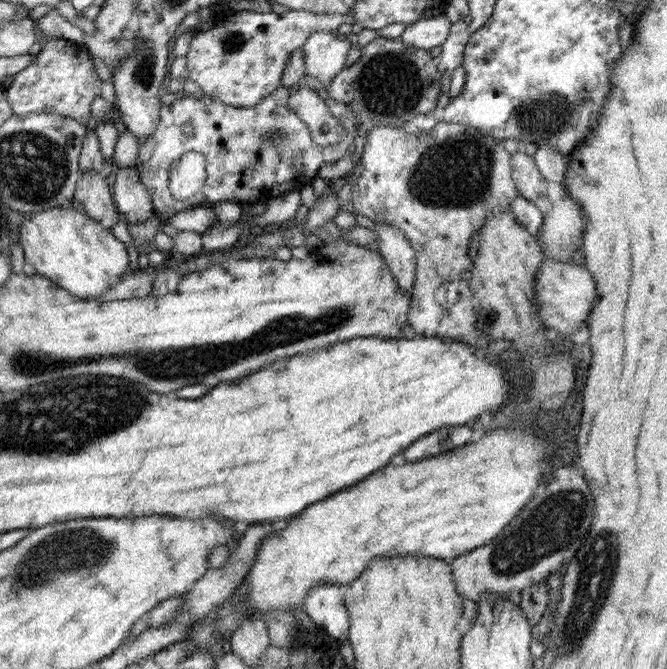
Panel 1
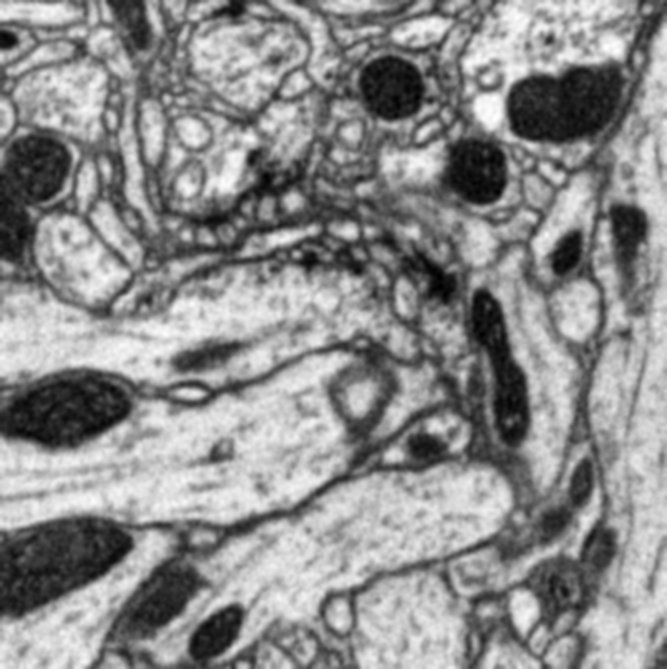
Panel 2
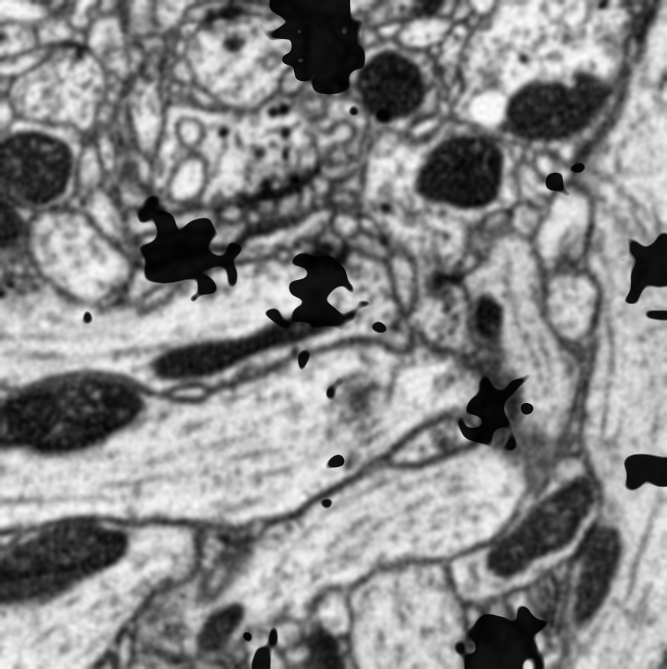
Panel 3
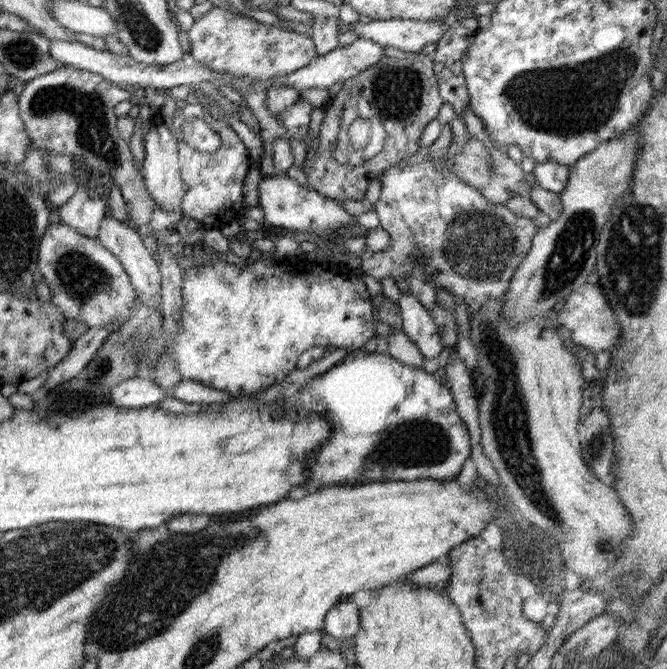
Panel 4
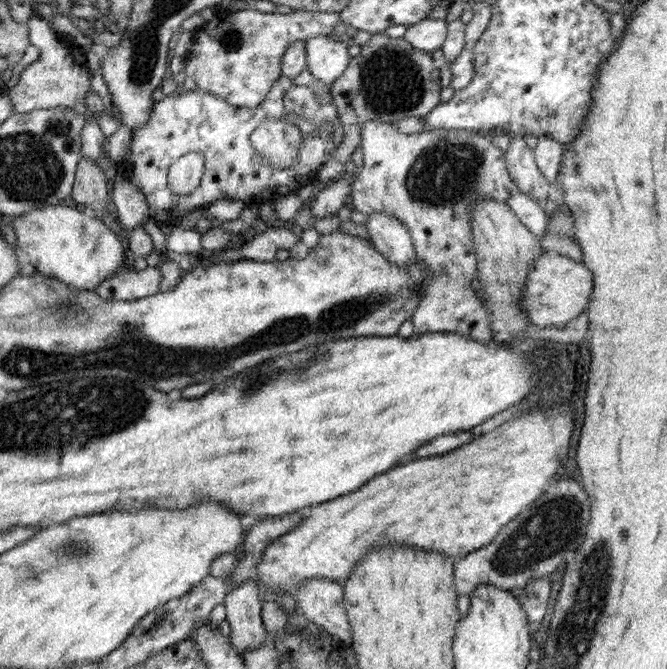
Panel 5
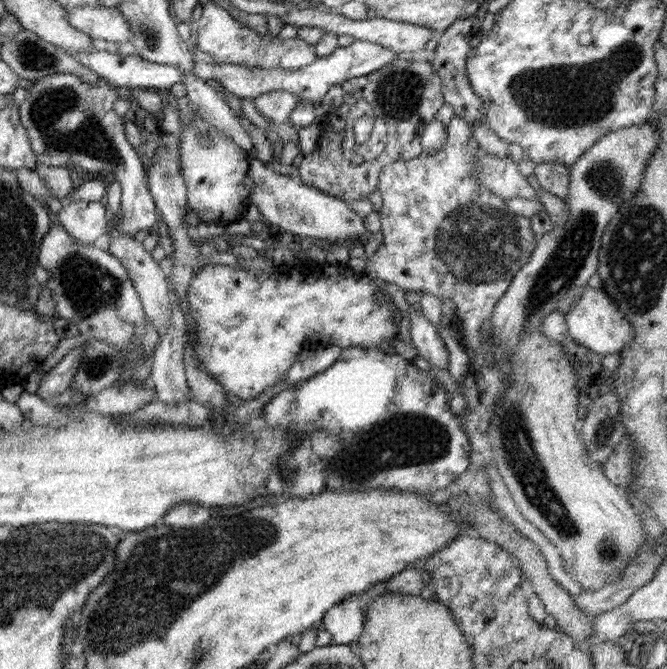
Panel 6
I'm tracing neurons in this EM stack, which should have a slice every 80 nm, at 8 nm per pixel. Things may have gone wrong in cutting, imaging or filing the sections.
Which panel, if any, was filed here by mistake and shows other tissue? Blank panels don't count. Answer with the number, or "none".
none

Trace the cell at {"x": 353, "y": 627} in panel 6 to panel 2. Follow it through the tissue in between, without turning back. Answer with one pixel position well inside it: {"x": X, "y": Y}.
{"x": 337, "y": 615}

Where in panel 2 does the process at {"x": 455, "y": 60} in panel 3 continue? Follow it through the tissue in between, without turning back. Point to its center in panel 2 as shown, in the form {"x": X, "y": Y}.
{"x": 446, "y": 67}

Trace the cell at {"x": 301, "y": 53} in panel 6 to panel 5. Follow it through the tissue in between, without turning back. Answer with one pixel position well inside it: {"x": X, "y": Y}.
{"x": 240, "y": 58}

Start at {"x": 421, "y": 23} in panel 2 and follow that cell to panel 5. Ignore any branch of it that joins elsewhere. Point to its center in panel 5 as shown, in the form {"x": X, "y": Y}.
{"x": 429, "y": 36}

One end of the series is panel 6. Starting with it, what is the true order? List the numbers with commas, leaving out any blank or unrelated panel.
6, 4, 2, 3, 1, 5

